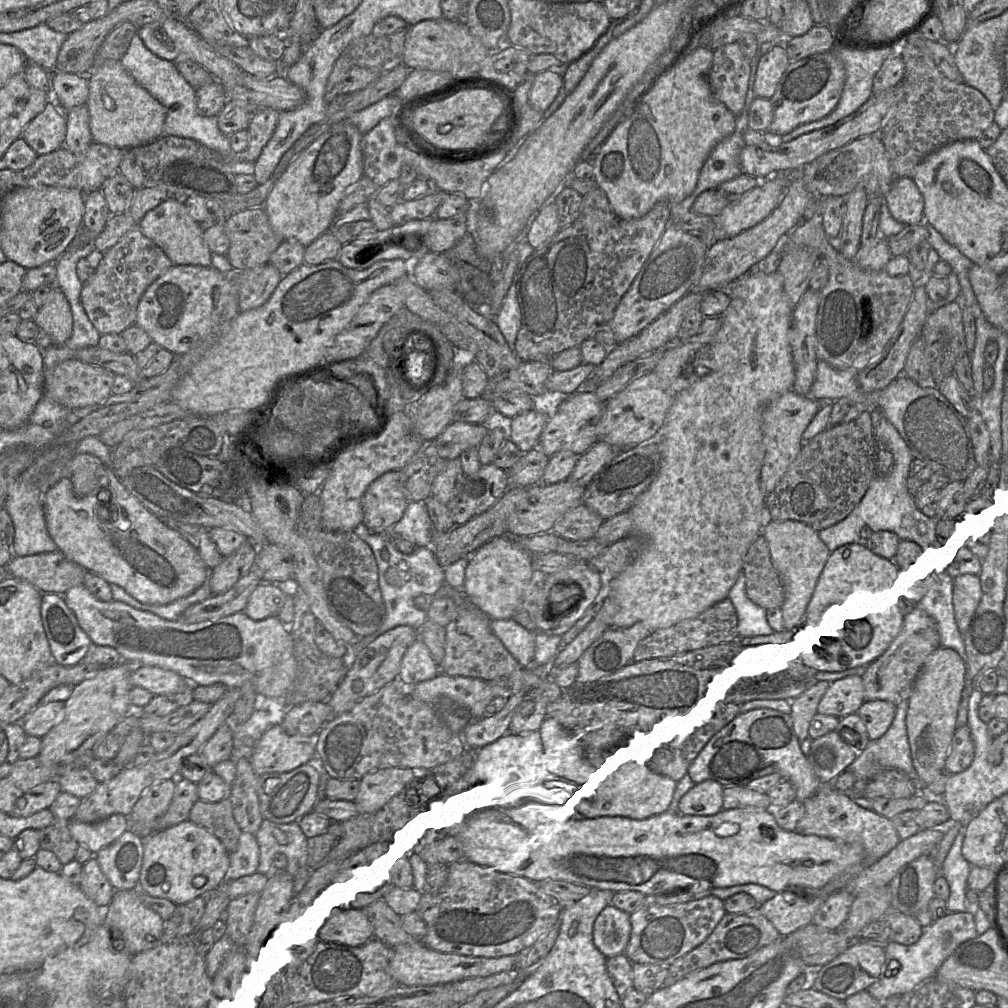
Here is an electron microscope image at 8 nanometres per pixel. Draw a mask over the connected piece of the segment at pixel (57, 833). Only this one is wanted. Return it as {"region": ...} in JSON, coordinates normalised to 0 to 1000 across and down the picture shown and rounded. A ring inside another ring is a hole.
{"region":[[[55,814],[50,819],[39,823],[40,842],[54,846],[62,858],[74,852],[77,835],[67,822],[68,814]]]}

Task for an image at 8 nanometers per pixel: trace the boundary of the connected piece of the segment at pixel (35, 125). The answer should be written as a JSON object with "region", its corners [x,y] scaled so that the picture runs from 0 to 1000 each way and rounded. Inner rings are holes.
{"region":[[[51,98],[46,107],[23,128],[21,137],[38,153],[45,154],[63,145],[65,110]]]}

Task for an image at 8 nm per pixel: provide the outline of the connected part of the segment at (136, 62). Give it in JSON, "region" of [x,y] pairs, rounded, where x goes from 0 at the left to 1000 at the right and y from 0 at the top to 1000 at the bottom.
{"region":[[[137,33],[131,38],[125,54],[119,61],[134,80],[166,108],[162,134],[193,139],[223,155],[232,153],[227,135],[221,133],[216,126],[215,115],[204,116],[196,112],[194,89],[179,73],[173,62],[151,53]]]}

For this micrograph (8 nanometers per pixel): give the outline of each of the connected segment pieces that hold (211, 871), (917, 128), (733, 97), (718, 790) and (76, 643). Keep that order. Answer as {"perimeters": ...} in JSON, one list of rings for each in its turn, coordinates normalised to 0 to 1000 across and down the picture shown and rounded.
{"perimeters":[[[[188,813],[144,830],[142,839],[142,857],[136,884],[177,899],[216,883],[223,876],[229,846],[216,830]]],[[[902,36],[898,37],[890,48],[898,67],[894,80],[897,94],[883,106],[871,133],[889,177],[905,177],[908,167],[923,153],[944,141],[969,138],[986,121],[986,109],[976,94],[956,81],[941,79],[932,70],[920,53],[899,41]]],[[[731,42],[718,45],[708,50],[702,80],[709,97],[716,101],[729,116],[736,111],[739,105],[744,72],[745,61],[739,57]]],[[[708,774],[689,778],[674,796],[674,807],[704,810],[717,803],[718,780]]],[[[42,589],[40,609],[52,656],[65,662],[81,657],[91,637],[66,602],[63,590]]]]}

